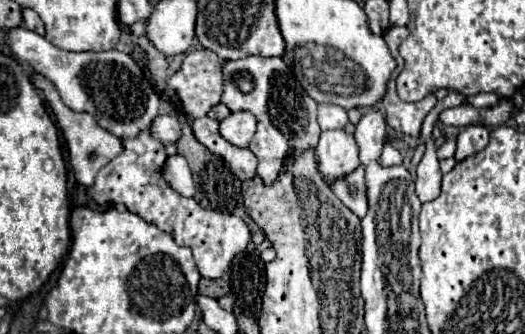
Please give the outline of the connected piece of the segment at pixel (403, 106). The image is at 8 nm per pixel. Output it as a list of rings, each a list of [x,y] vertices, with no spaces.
[[[389,78],[387,92],[383,96],[383,106],[387,110],[387,124],[393,130],[403,132],[407,136],[417,136],[425,116],[433,110],[435,104],[437,104],[437,98],[423,98],[421,102],[415,102],[415,104],[399,100],[395,92],[395,78]]]

